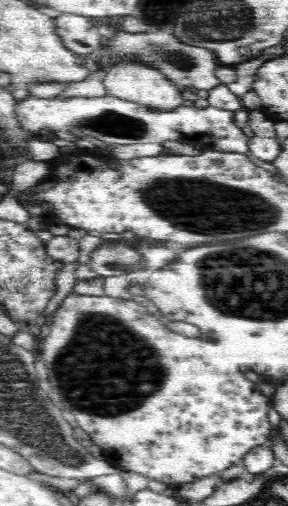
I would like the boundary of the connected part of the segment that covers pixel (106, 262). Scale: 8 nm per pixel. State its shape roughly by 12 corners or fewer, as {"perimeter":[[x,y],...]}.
{"perimeter":[[100,244],[89,267],[99,277],[140,268],[142,258],[125,244]]}

